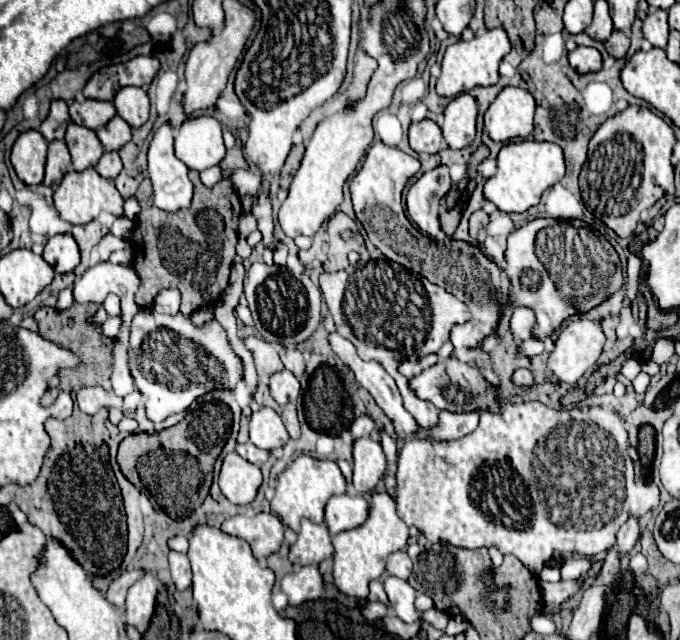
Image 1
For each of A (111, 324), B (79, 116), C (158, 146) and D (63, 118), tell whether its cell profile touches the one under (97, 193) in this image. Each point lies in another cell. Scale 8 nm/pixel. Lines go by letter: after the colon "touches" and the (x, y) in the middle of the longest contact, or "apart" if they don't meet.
A: apart
B: apart
C: apart
D: apart

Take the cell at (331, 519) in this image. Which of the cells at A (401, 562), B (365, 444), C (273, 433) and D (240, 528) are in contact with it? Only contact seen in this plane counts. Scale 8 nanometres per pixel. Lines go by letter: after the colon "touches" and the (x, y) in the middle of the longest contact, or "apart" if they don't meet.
A: apart
B: touches (358, 493)
C: apart
D: apart

